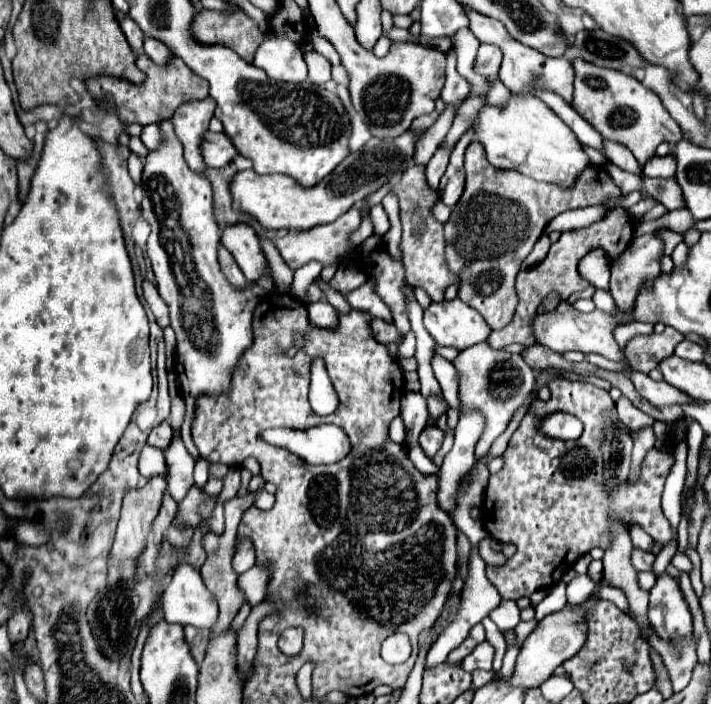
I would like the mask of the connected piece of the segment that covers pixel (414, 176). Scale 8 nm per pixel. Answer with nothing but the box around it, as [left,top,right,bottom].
[391,164,459,302]

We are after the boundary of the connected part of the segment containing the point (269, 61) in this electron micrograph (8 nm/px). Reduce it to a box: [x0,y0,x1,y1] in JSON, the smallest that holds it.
[253,38,307,82]

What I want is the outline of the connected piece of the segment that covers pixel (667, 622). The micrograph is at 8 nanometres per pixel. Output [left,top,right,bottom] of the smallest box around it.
[649,572,691,640]

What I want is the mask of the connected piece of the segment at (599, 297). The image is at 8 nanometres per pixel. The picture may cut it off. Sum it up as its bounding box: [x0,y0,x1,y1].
[593,290,615,314]

